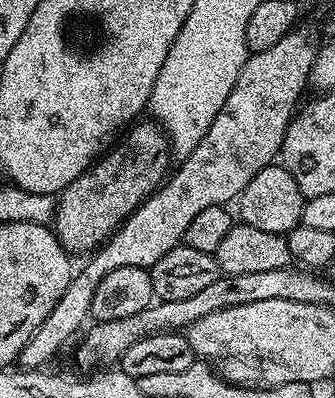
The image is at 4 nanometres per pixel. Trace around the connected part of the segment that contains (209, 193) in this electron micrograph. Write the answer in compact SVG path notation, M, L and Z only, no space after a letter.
M299 33L286 34L273 44L273 48L265 48L265 52L248 53L241 76L237 76L237 84L233 84L233 92L229 92L221 112L217 112L217 120L209 124L209 132L205 132L201 144L197 144L197 148L193 148L193 152L178 163L176 170L174 167L163 185L151 197L144 198L143 203L107 238L105 244L88 257L92 258L80 270L78 267L74 271L69 288L65 288L53 312L41 320L41 328L33 332L29 344L25 344L20 352L17 362L22 369L46 367L46 362L75 333L78 335L84 329L83 321L88 321L93 292L97 290L97 284L109 276L109 272L117 268L145 270L157 264L165 252L182 243L185 228L189 228L189 223L204 208L234 203L245 184L249 184L261 168L272 165L280 157L285 132L300 105L299 97L311 81L311 69L317 53L316 43L311 43Z

